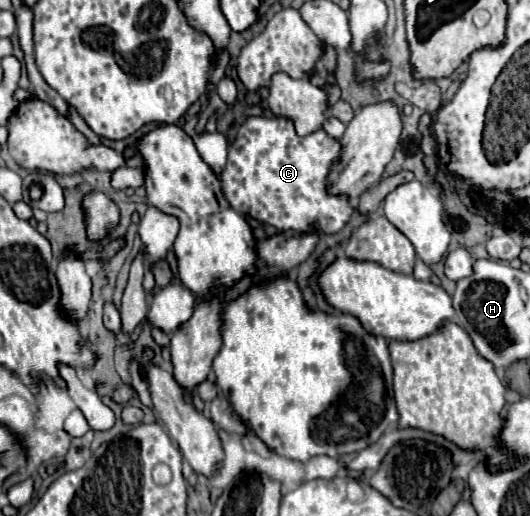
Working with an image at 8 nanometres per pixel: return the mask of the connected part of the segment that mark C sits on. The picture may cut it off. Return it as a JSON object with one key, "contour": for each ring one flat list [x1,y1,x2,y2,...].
{"contour":[[250,117,238,129,238,137,228,149,228,163,226,169,222,171,222,191,234,211,250,215,256,221,270,223,280,231,288,229,308,231,310,227,316,225,324,235,336,233,348,223,354,211,344,195,336,197,326,193,326,175,330,171,332,161,336,161,338,157,340,157,340,143,330,139,324,131,316,131,308,137,298,137,292,121,284,117]]}

